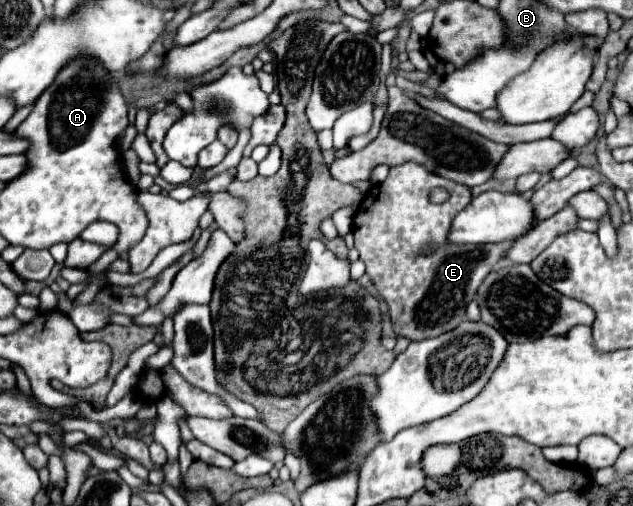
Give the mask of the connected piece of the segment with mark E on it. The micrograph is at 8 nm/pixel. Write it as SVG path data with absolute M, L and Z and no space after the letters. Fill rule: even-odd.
M406 162L390 168L388 178L382 184L374 184L364 200L356 208L354 216L354 240L360 252L360 260L366 264L366 274L384 296L390 318L394 324L394 332L398 336L406 336L410 340L424 340L440 336L448 330L454 330L466 318L466 306L476 294L480 282L488 276L492 266L504 256L504 252L512 246L512 240L504 244L452 244L448 242L448 232L454 216L468 206L472 200L470 188L464 184L456 184L452 180L430 174L424 166L416 162ZM442 186L450 190L450 198L444 204L432 204L428 194L432 188Z

